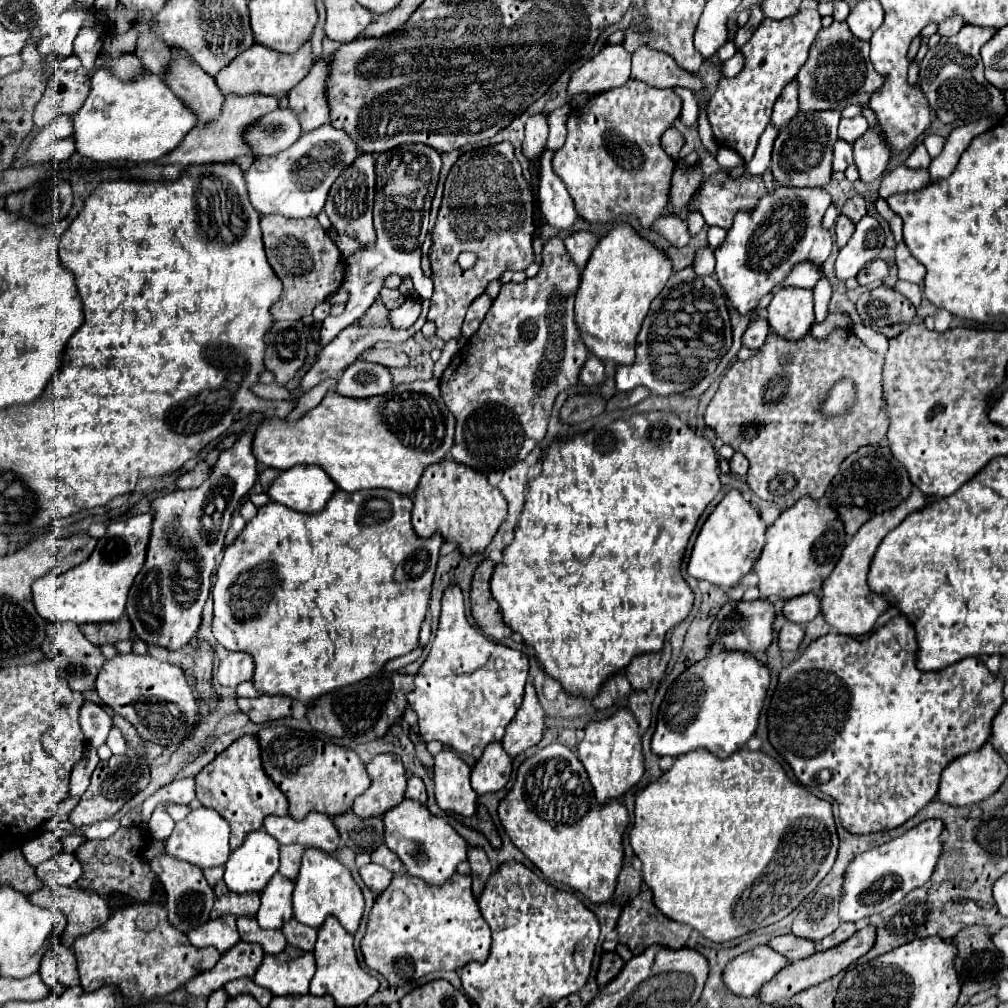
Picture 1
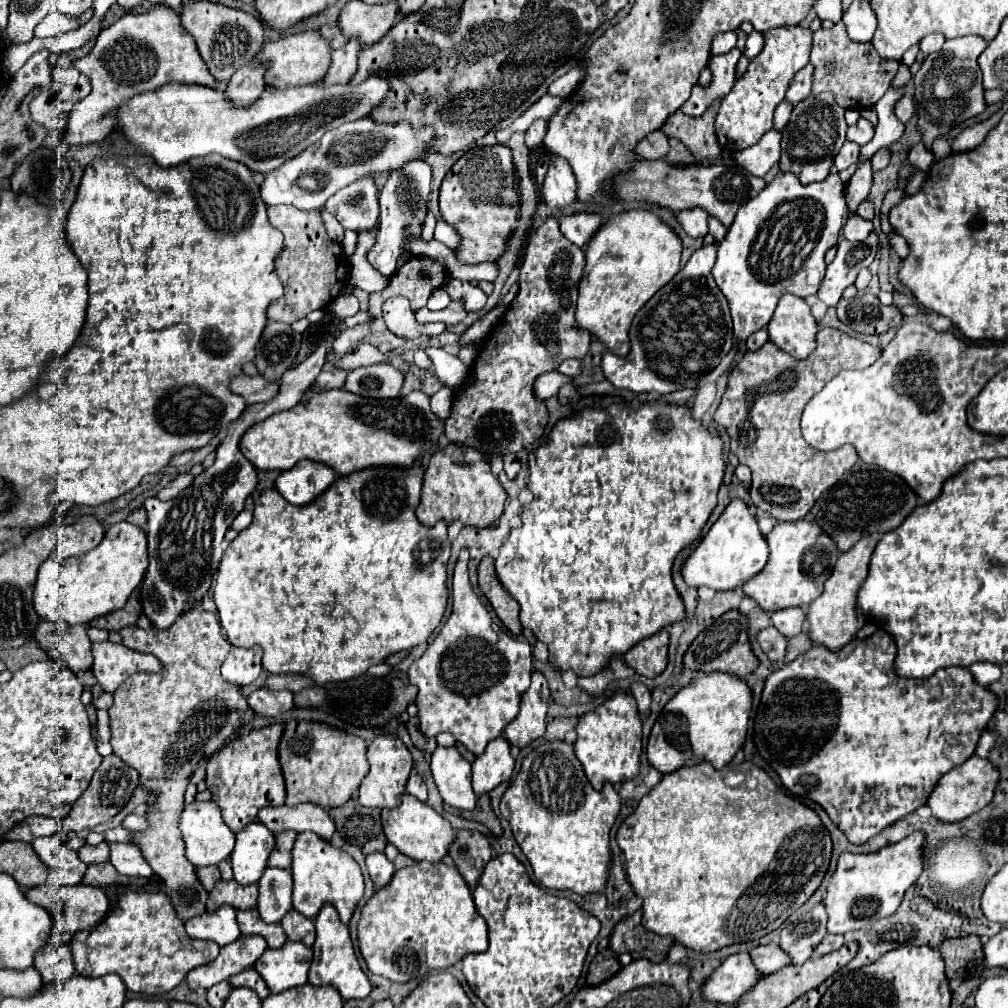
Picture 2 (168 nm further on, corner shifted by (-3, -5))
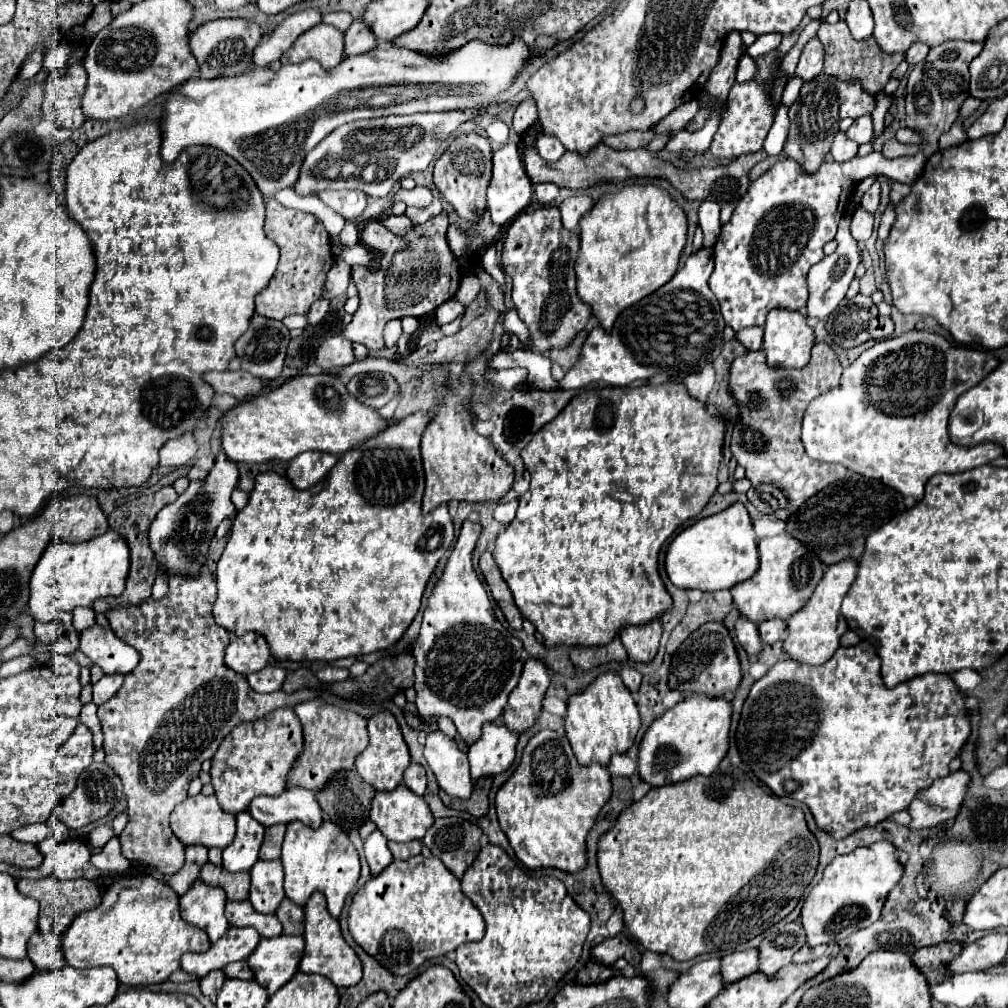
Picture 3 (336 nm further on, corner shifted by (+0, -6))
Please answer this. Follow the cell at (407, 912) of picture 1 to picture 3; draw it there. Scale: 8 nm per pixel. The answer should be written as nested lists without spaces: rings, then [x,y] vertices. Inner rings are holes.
[[[422,855],[410,857],[408,861],[394,859],[382,873],[368,879],[366,885],[362,885],[352,897],[348,909],[348,927],[356,943],[396,975],[408,975],[424,961],[448,955],[458,945],[466,941],[480,941],[484,937],[484,919],[476,905],[472,905],[472,901],[462,893],[460,881],[446,869],[440,859],[426,859]]]

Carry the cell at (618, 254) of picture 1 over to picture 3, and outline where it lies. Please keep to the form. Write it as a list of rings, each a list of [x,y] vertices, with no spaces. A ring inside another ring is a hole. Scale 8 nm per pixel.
[[[626,185],[616,193],[602,195],[588,213],[580,219],[580,249],[576,259],[576,283],[578,295],[592,307],[592,315],[598,317],[604,329],[612,329],[616,317],[642,297],[668,283],[680,261],[680,253],[686,245],[688,221],[678,201],[656,185]]]

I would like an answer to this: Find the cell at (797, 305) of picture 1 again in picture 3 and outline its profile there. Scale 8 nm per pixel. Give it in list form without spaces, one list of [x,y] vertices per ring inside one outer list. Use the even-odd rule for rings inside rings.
[[[774,309],[766,319],[764,353],[770,367],[800,369],[810,361],[814,331],[798,311]]]

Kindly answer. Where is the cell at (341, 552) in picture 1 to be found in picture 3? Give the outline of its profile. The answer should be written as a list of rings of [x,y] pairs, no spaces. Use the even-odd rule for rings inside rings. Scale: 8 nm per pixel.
[[[422,411],[404,417],[402,421],[380,431],[376,437],[370,437],[368,441],[364,441],[360,449],[350,449],[350,453],[344,453],[344,457],[338,459],[336,467],[332,467],[332,471],[310,489],[294,489],[290,481],[278,475],[276,471],[260,473],[256,477],[256,485],[254,485],[254,491],[250,493],[246,507],[236,513],[230,539],[218,561],[218,569],[216,569],[218,595],[212,607],[212,615],[216,623],[220,623],[222,627],[226,627],[228,631],[236,635],[244,635],[246,631],[256,631],[264,635],[270,645],[272,655],[278,661],[334,661],[342,657],[366,655],[366,653],[380,651],[380,649],[394,645],[402,637],[402,633],[408,629],[412,619],[416,617],[426,583],[436,563],[442,559],[442,555],[446,553],[446,549],[450,547],[454,539],[452,517],[448,513],[448,505],[440,505],[432,513],[422,513],[424,469],[422,469],[422,457],[420,457],[420,437],[428,423],[430,423],[430,415]]]

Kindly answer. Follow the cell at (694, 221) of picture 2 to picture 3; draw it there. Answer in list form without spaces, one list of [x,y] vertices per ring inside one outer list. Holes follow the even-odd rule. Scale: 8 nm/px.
[[[704,201],[700,205],[700,219],[698,219],[698,225],[702,227],[704,231],[704,237],[706,237],[706,249],[710,249],[718,235],[720,235],[720,229],[722,229],[722,223],[720,223],[720,205],[716,201]]]

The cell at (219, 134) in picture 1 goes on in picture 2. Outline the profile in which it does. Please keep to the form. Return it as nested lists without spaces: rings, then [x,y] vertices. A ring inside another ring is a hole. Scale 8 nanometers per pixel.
[[[255,62],[245,64],[231,76],[231,80],[225,80],[221,84],[223,84],[223,90],[227,92],[227,100],[231,100],[235,108],[241,108],[241,106],[247,108],[247,104],[255,102],[265,90],[263,66],[257,66]]]

